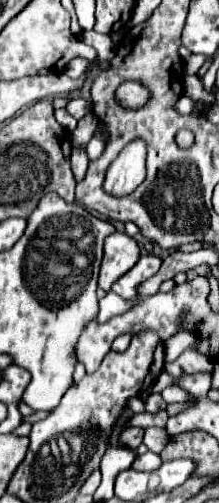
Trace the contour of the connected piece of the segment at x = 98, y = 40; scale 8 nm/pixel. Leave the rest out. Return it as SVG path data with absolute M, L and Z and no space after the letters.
M90 30L90 32L82 32L80 38L84 43L96 48L100 60L108 62L114 56L114 46L110 42L110 36Z

